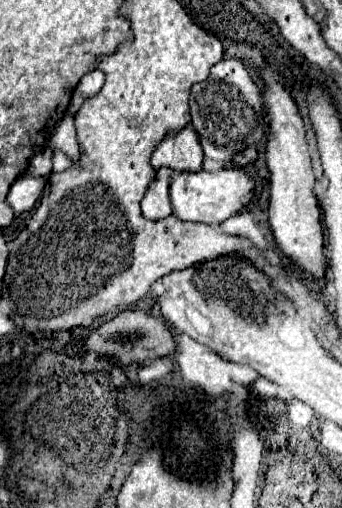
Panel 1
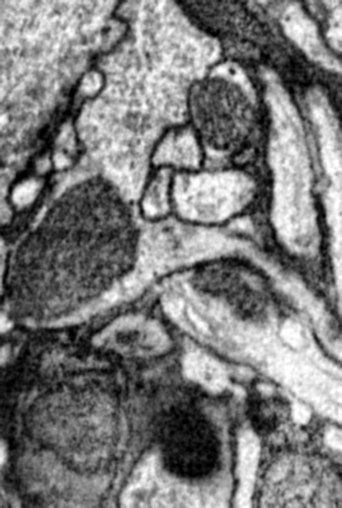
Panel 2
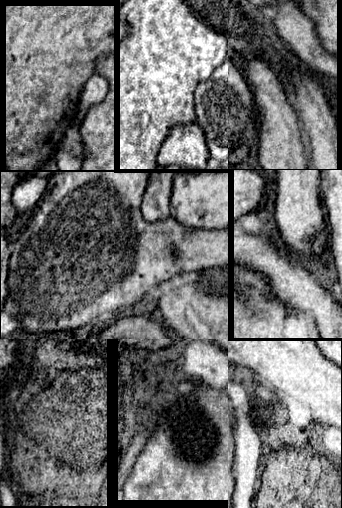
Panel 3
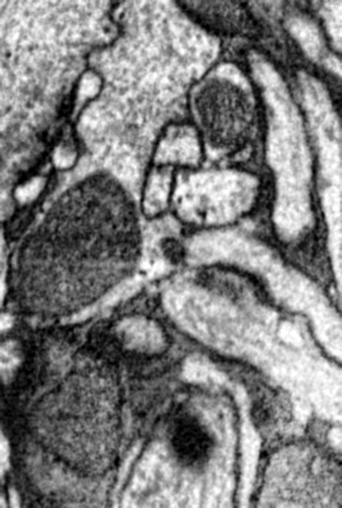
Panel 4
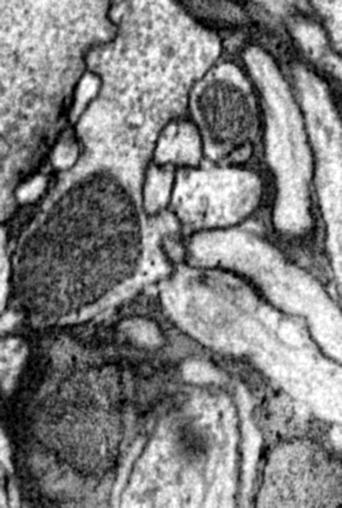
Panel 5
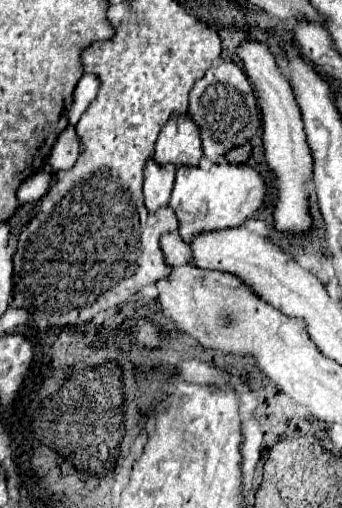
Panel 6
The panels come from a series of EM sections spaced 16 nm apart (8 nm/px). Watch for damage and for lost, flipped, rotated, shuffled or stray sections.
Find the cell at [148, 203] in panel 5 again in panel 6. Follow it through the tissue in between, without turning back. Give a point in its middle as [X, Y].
[159, 178]

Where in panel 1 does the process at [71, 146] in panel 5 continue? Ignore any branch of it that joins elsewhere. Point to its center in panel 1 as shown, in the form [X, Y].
[61, 163]

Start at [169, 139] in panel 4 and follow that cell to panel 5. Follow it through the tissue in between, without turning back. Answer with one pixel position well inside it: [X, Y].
[179, 145]

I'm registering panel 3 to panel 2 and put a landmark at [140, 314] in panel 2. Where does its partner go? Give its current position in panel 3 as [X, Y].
[140, 318]

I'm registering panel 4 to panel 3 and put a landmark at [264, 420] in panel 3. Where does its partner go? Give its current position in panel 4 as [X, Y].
[266, 418]

